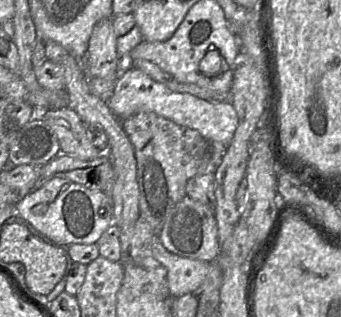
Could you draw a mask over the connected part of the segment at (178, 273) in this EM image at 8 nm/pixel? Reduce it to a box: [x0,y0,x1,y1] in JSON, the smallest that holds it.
[151,234,209,298]

